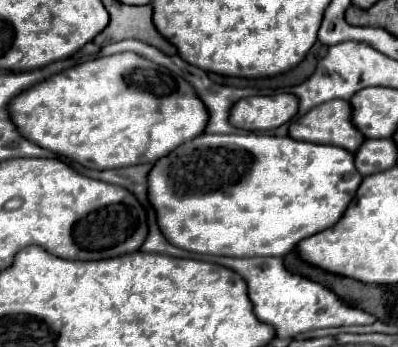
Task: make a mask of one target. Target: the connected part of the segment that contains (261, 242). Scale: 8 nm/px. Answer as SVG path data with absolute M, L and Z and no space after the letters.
M201 134L177 150L173 150L169 156L155 162L151 174L149 174L149 200L157 210L157 222L165 238L177 246L185 248L189 252L199 254L217 254L217 256L285 256L297 244L329 226L335 226L341 220L341 214L347 210L349 202L353 200L353 194L357 194L357 186L361 186L363 176L355 168L353 154L339 146L325 146L325 144L311 144L311 142L299 142L289 136L269 136L269 134Z

